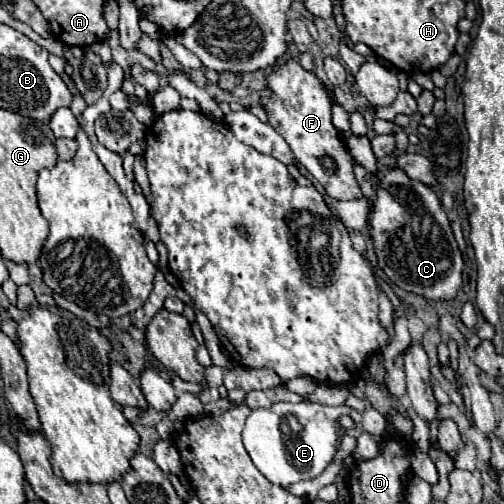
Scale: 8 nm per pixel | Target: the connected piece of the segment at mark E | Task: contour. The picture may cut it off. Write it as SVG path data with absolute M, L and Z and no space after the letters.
M274 403L272 407L254 409L244 425L244 447L258 471L274 485L288 487L302 479L320 475L336 455L336 421L340 407L302 403Z

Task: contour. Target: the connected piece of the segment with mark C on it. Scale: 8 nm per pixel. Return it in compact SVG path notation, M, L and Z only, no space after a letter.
M392 169L388 171L380 183L378 183L378 199L372 205L372 239L374 239L374 251L378 257L378 265L382 267L384 275L396 283L398 287L402 287L404 291L422 295L424 299L454 299L460 285L462 285L462 253L456 245L456 239L452 235L450 229L450 221L440 205L440 199L436 197L436 193L418 181L412 181L402 169Z

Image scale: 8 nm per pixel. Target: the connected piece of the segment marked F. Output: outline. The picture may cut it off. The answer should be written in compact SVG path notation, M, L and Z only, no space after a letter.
M292 59L286 65L276 67L272 75L268 75L268 87L272 91L272 97L262 99L268 123L286 139L296 161L302 163L322 183L330 199L346 201L362 197L360 187L354 179L352 157L348 155L338 131L332 125L332 101L320 79Z

